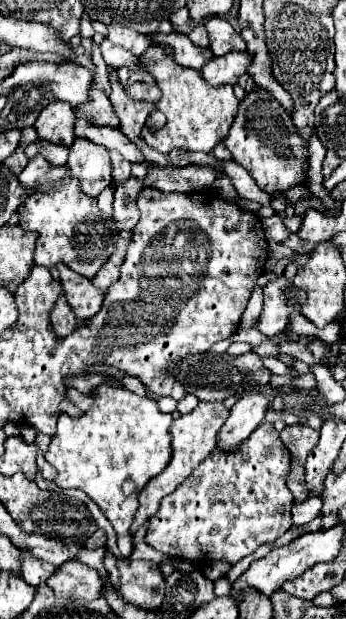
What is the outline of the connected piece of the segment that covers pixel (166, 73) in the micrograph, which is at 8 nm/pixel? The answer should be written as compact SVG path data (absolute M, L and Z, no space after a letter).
M150 46L142 54L142 64L146 64L146 70L154 76L156 84L162 90L162 98L156 104L158 110L166 116L164 128L160 128L156 134L150 132L150 128L142 130L142 138L148 146L152 146L158 152L172 152L172 150L188 150L188 152L204 152L212 154L214 148L224 142L236 114L238 114L238 98L234 96L232 86L210 86L206 80L202 80L200 70L182 68L170 60L166 52L160 48Z

